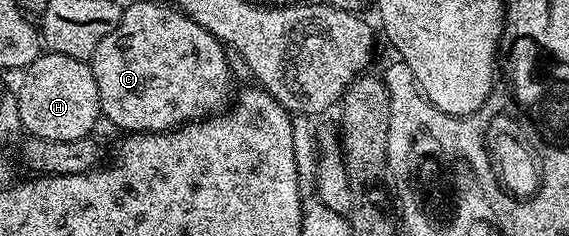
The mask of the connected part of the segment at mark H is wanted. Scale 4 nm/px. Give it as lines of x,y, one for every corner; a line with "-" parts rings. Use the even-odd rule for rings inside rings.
46,51
26,66
21,77
16,90
18,114
22,129
29,136
75,141
95,132
94,124
100,121
102,108
96,79
87,62

